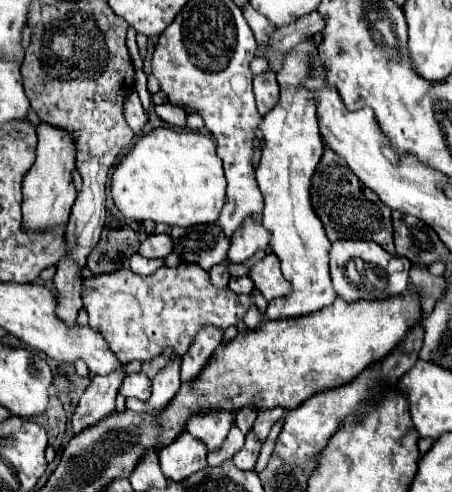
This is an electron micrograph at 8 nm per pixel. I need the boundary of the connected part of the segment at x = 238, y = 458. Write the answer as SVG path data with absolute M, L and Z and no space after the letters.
M248 431L244 447L234 455L232 461L236 463L238 469L242 469L242 471L252 471L254 465L256 465L256 459L258 459L260 447L262 447L262 443L260 443L260 439L254 435L254 431Z

